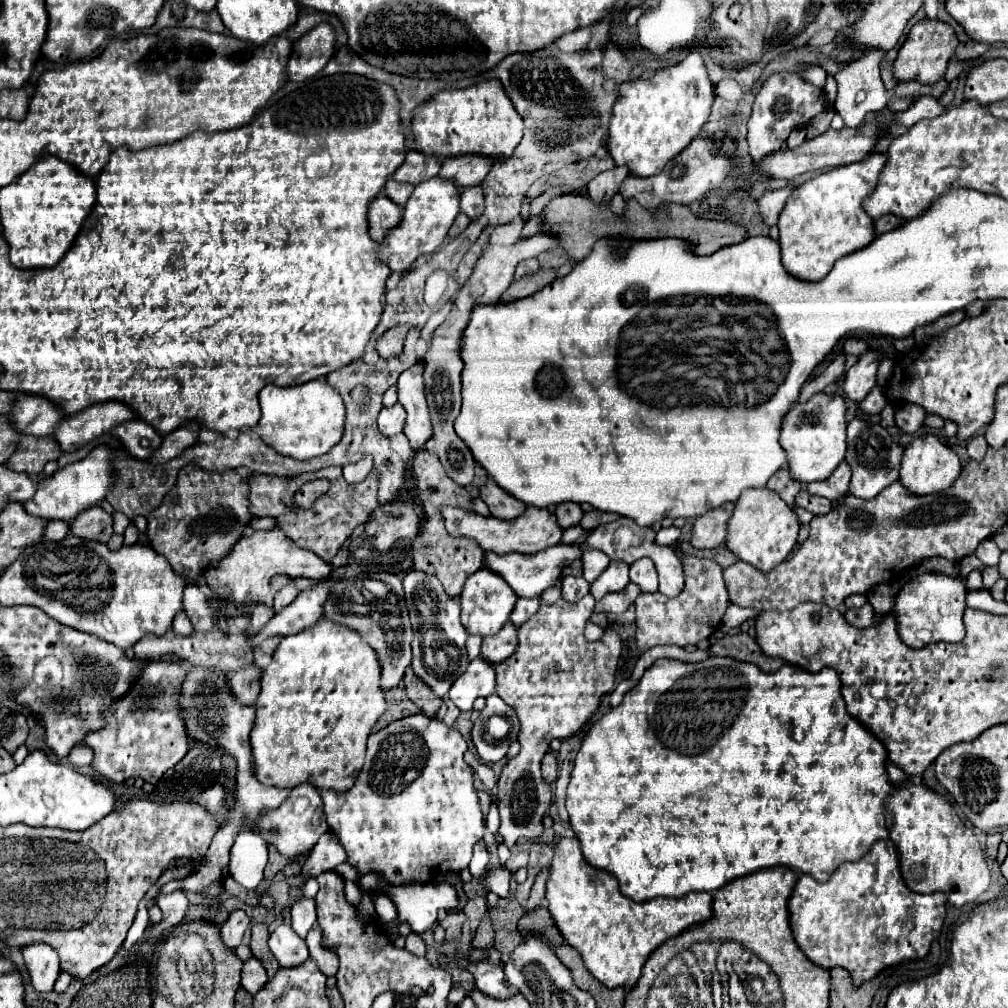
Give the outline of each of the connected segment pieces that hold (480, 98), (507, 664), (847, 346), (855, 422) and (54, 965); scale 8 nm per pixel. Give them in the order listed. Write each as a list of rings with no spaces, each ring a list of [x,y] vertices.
[[[488,79],[466,89],[444,89],[420,105],[412,119],[414,149],[440,157],[464,153],[508,157],[522,139],[522,127],[522,119],[498,79]]]
[[[586,595],[580,599],[580,603],[566,603],[558,601],[554,605],[544,605],[540,611],[524,623],[524,627],[518,629],[518,649],[512,657],[508,657],[502,663],[496,663],[496,693],[510,705],[514,707],[518,719],[520,719],[520,733],[518,741],[522,745],[520,753],[510,759],[498,779],[498,809],[500,809],[500,829],[498,833],[504,837],[504,845],[512,849],[522,835],[542,835],[542,817],[546,809],[550,807],[552,791],[550,785],[542,779],[540,775],[540,761],[544,753],[548,751],[550,739],[566,739],[572,737],[584,723],[590,719],[590,715],[598,709],[600,697],[604,693],[610,693],[614,689],[614,673],[616,673],[616,663],[622,651],[622,641],[616,631],[608,631],[602,635],[600,641],[588,643],[584,639],[584,625],[588,617],[594,611],[594,597]]]
[[[856,337],[854,341],[860,341],[860,343],[844,343],[842,345],[842,351],[846,355],[862,355],[864,351],[868,351],[868,343],[864,343],[862,337]]]
[[[854,417],[848,423],[848,451],[846,451],[846,463],[852,467],[852,483],[848,493],[860,497],[860,499],[872,499],[882,489],[898,481],[900,461],[902,461],[904,447],[898,445],[888,429],[884,429],[880,423],[870,425],[862,421],[860,417]]]
[[[32,943],[22,949],[28,973],[32,977],[32,985],[36,991],[52,991],[60,973],[58,955],[46,943]]]

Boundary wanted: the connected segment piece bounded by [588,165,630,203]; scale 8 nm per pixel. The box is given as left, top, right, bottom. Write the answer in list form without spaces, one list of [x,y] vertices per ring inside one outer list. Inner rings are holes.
[[[622,165],[622,167],[614,167],[614,169],[610,169],[610,171],[604,171],[604,173],[596,175],[596,177],[588,183],[588,195],[590,195],[592,199],[596,199],[596,203],[610,201],[610,199],[618,193],[618,189],[620,189],[620,185],[622,185],[622,181],[624,181],[624,177],[626,177],[628,173],[630,173],[628,167]]]

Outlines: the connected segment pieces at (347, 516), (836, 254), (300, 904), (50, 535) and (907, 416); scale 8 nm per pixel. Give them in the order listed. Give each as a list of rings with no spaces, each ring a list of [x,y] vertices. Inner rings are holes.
[[[328,467],[314,473],[304,473],[296,477],[276,477],[276,475],[252,475],[252,511],[256,511],[256,517],[274,517],[280,523],[280,529],[286,533],[286,537],[296,543],[302,549],[310,549],[322,559],[330,561],[342,543],[352,535],[352,531],[366,523],[370,511],[378,507],[376,499],[376,473],[372,471],[362,483],[350,485],[342,477],[342,467]],[[316,479],[328,479],[330,489],[328,493],[320,495],[310,509],[298,509],[292,505],[292,495],[308,481]]]
[[[872,153],[862,161],[830,169],[792,191],[778,219],[782,263],[790,275],[820,281],[840,257],[856,253],[876,239],[874,219],[862,209],[862,201],[876,189],[884,165],[886,155]]]
[[[298,899],[292,905],[292,929],[298,933],[298,937],[306,937],[310,927],[314,925],[316,905],[314,899]]]
[[[50,521],[46,527],[46,539],[60,541],[70,535],[70,521]]]
[[[906,403],[896,409],[896,427],[900,427],[904,433],[916,433],[922,429],[926,411],[920,405]]]

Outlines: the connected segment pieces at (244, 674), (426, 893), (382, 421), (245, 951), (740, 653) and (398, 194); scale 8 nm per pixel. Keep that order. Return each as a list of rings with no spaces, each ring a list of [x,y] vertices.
[[[248,667],[248,671],[236,671],[236,675],[228,675],[226,683],[240,705],[252,707],[260,695],[260,669]]]
[[[408,883],[408,887],[392,885],[392,891],[380,891],[396,901],[398,921],[406,921],[414,933],[422,935],[436,925],[436,911],[444,901],[456,901],[456,891],[448,883]]]
[[[396,403],[392,407],[382,407],[382,411],[378,415],[378,429],[386,437],[402,433],[404,423],[406,423],[406,411],[404,411],[404,407],[400,403]]]
[[[249,928],[247,932],[244,934],[244,937],[240,945],[234,949],[234,952],[236,953],[236,955],[238,955],[238,957],[240,957],[240,959],[242,959],[242,961],[244,962],[253,956],[249,948],[250,936],[251,934],[250,934],[250,928]]]
[[[732,633],[720,639],[710,647],[712,655],[724,655],[732,659],[740,659],[746,663],[758,665],[762,671],[776,671],[784,665],[784,659],[780,657],[768,657],[762,653],[756,639],[752,639],[748,633]]]
[[[390,179],[386,183],[386,195],[400,207],[404,207],[404,203],[408,201],[408,195],[412,195],[412,191],[414,191],[412,183],[400,183],[394,179]]]

